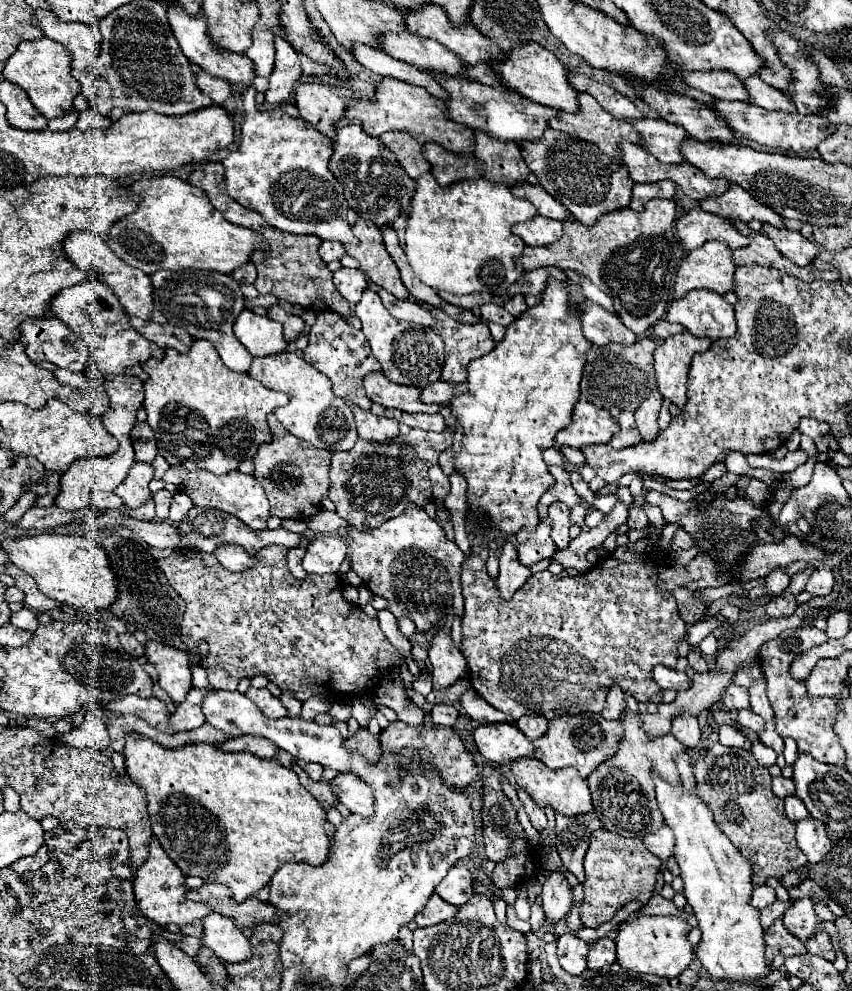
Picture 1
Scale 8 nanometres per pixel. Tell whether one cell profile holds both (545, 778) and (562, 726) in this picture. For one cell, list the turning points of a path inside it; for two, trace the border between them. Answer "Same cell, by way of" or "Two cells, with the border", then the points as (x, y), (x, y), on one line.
Two cells, with the border (533, 756), (536, 760), (542, 761), (547, 765), (549, 769), (557, 770), (568, 766), (574, 767), (579, 772), (579, 775), (586, 780)

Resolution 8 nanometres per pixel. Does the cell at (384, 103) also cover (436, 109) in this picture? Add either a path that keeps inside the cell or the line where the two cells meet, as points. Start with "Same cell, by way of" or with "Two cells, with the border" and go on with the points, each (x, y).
Same cell, by way of (386, 106)

